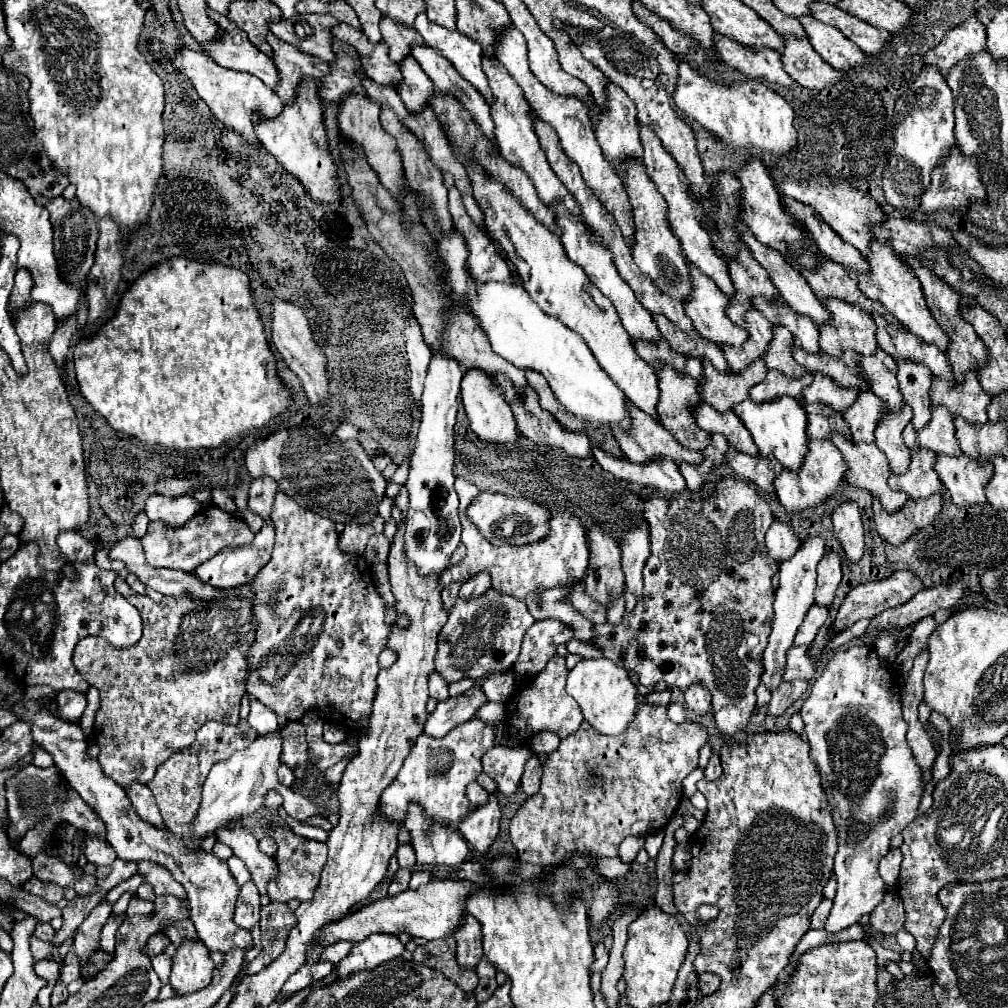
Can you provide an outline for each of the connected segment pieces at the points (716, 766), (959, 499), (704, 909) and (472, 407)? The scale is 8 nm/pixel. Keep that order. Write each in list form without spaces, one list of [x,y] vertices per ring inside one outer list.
[[[714,754],[714,756],[710,758],[710,762],[708,762],[706,770],[704,770],[704,780],[716,780],[720,774],[722,774],[720,758],[718,758],[718,754]]]
[[[938,456],[936,472],[940,474],[946,490],[950,492],[952,502],[960,508],[986,504],[986,486],[992,480],[994,466],[992,462],[974,462],[972,458],[962,456]]]
[[[700,904],[700,906],[696,908],[696,918],[698,918],[700,924],[712,922],[716,916],[718,916],[718,908],[716,908],[714,904],[704,904],[704,906]]]
[[[468,370],[462,378],[460,396],[462,396],[462,404],[466,408],[468,420],[470,420],[470,428],[482,442],[508,444],[508,442],[518,440],[520,434],[518,434],[516,420],[512,414],[512,402],[516,400],[518,392],[514,390],[512,382],[508,382],[508,378],[504,378],[504,376],[490,378],[486,374],[482,374],[480,370]]]

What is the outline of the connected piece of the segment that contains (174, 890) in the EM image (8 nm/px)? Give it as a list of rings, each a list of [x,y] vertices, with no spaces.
[[[140,860],[138,862],[138,874],[144,878],[144,882],[148,882],[154,888],[156,896],[162,894],[184,894],[184,888],[180,886],[180,882],[176,882],[172,878],[172,874],[154,862],[148,860]]]

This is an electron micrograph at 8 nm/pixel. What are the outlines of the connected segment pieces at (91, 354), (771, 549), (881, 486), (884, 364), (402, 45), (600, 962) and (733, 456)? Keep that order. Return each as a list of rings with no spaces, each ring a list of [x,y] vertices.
[[[172,258],[164,262],[164,266],[156,266],[156,270],[150,270],[148,274],[144,274],[144,278],[136,280],[132,288],[122,296],[116,316],[96,336],[78,342],[74,352],[74,364],[76,364],[76,380],[80,384],[80,392],[92,404],[92,408],[106,418],[106,422],[114,430],[134,436],[140,442],[172,450],[212,450],[226,442],[226,434],[242,434],[252,428],[262,428],[274,416],[286,412],[292,406],[292,394],[294,394],[292,388],[288,388],[276,372],[276,360],[274,354],[270,352],[260,312],[254,306],[254,292],[250,288],[248,276],[232,266],[230,268],[222,264],[208,266],[200,262],[188,262],[186,258]]]
[[[774,520],[774,524],[766,532],[766,556],[768,556],[768,560],[776,560],[778,564],[784,560],[790,560],[798,548],[800,548],[800,540],[796,538],[794,530],[790,526]]]
[[[832,434],[830,440],[848,462],[848,482],[852,486],[868,490],[874,498],[880,500],[888,514],[894,514],[904,506],[908,496],[904,492],[894,492],[888,486],[888,458],[876,444],[854,444],[840,434]]]
[[[878,348],[872,358],[860,358],[860,368],[864,370],[864,374],[868,374],[868,380],[872,382],[872,392],[882,400],[886,400],[888,408],[894,414],[900,414],[904,400],[898,390],[898,380],[896,380],[898,366],[894,358]]]
[[[388,18],[380,20],[380,32],[382,32],[382,40],[390,48],[388,56],[396,64],[400,64],[412,52],[412,46],[424,44],[424,40],[420,38],[420,34],[416,34],[414,28],[396,26],[394,22],[388,22]]]
[[[598,944],[594,948],[594,954],[596,954],[596,960],[592,964],[592,972],[600,972],[606,966],[606,962],[608,962],[608,950],[602,944]]]
[[[734,450],[728,454],[728,466],[738,478],[754,482],[762,492],[768,492],[772,498],[776,498],[774,478],[784,470],[784,466],[776,462],[776,458],[752,458]]]

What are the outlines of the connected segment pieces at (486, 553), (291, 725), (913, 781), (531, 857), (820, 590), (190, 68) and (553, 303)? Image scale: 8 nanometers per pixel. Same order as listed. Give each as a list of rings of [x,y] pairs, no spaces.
[[[462,477],[455,479],[454,486],[459,498],[458,511],[462,524],[462,542],[466,544],[468,554],[460,564],[454,564],[444,574],[440,574],[440,580],[438,580],[440,588],[446,588],[454,582],[466,582],[480,572],[488,572],[492,578],[494,590],[498,590],[500,594],[508,594],[512,598],[524,600],[530,592],[542,586],[554,588],[554,586],[564,586],[570,582],[584,580],[584,570],[588,568],[590,550],[588,550],[588,540],[580,530],[580,522],[576,522],[572,514],[558,514],[548,524],[550,532],[538,542],[530,542],[522,546],[492,546],[486,538],[482,538],[480,534],[474,534],[474,526],[465,514],[468,504],[479,494],[479,489]]]
[[[300,720],[286,722],[282,726],[282,762],[288,764],[294,770],[296,780],[302,780],[304,770],[308,766],[308,754],[306,754],[306,734],[304,724]]]
[[[852,646],[848,650],[838,650],[828,660],[824,672],[816,678],[810,696],[800,708],[808,734],[810,758],[820,770],[822,788],[826,792],[828,806],[832,806],[832,820],[838,828],[838,852],[834,856],[832,870],[838,882],[838,892],[826,922],[828,932],[838,932],[856,924],[862,914],[870,914],[880,904],[886,886],[878,874],[878,862],[890,850],[890,838],[900,834],[904,826],[918,816],[916,810],[924,792],[920,782],[922,772],[906,742],[908,724],[902,720],[900,691],[893,679],[898,677],[880,664],[874,648]]]
[[[638,704],[638,710],[636,710],[636,718],[634,718],[634,724],[632,728],[628,728],[624,734],[620,736],[606,736],[606,734],[600,734],[596,730],[592,730],[592,726],[588,726],[588,722],[582,722],[582,726],[560,740],[560,746],[548,754],[548,758],[542,762],[542,778],[540,778],[540,790],[530,796],[520,808],[518,812],[514,814],[514,818],[510,820],[510,840],[514,844],[514,848],[518,850],[518,862],[530,862],[530,864],[540,864],[540,866],[554,866],[554,864],[560,864],[564,860],[564,854],[572,854],[572,852],[590,852],[590,854],[596,854],[598,858],[604,858],[604,856],[618,856],[618,846],[620,842],[626,838],[626,836],[648,836],[648,834],[654,834],[654,832],[660,832],[668,822],[670,818],[674,816],[674,812],[678,810],[680,806],[680,800],[682,800],[682,780],[698,768],[698,750],[706,744],[706,728],[694,724],[694,722],[684,722],[684,724],[674,724],[668,716],[666,716],[666,708],[664,706],[648,706],[648,704]]]
[[[830,552],[824,554],[824,558],[818,564],[818,578],[816,578],[816,590],[814,590],[814,604],[828,608],[834,600],[834,592],[840,584],[840,556]]]
[[[182,48],[180,56],[174,58],[172,64],[192,80],[198,96],[210,106],[216,120],[220,120],[224,126],[228,126],[236,134],[240,134],[250,146],[262,148],[262,144],[256,140],[256,132],[254,132],[254,114],[258,114],[260,118],[276,118],[284,110],[284,104],[280,102],[280,98],[274,90],[264,86],[264,82],[260,78],[256,78],[248,72],[236,72],[236,70],[222,68],[210,56],[192,52],[188,48]]]
[[[466,162],[466,172],[472,180],[474,198],[478,200],[484,218],[486,218],[486,232],[500,242],[500,248],[506,252],[506,256],[514,262],[518,276],[524,284],[524,290],[530,294],[530,298],[544,310],[546,314],[552,314],[564,322],[570,330],[578,332],[588,348],[592,350],[594,358],[600,362],[602,370],[624,390],[626,398],[640,408],[642,412],[650,414],[656,422],[660,422],[656,414],[656,404],[660,400],[660,388],[658,378],[654,374],[654,368],[642,360],[636,352],[636,346],[632,338],[628,338],[628,332],[620,326],[620,318],[616,318],[616,310],[612,302],[588,282],[588,276],[580,266],[576,266],[566,254],[562,242],[542,224],[538,224],[522,206],[520,202],[500,186],[500,182],[490,180],[484,176],[484,170],[472,168],[472,162]]]

